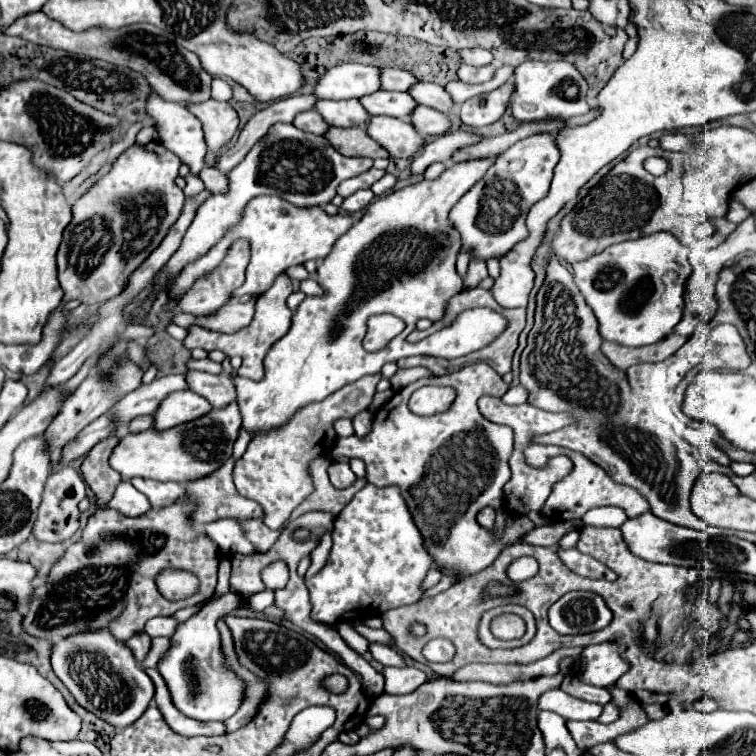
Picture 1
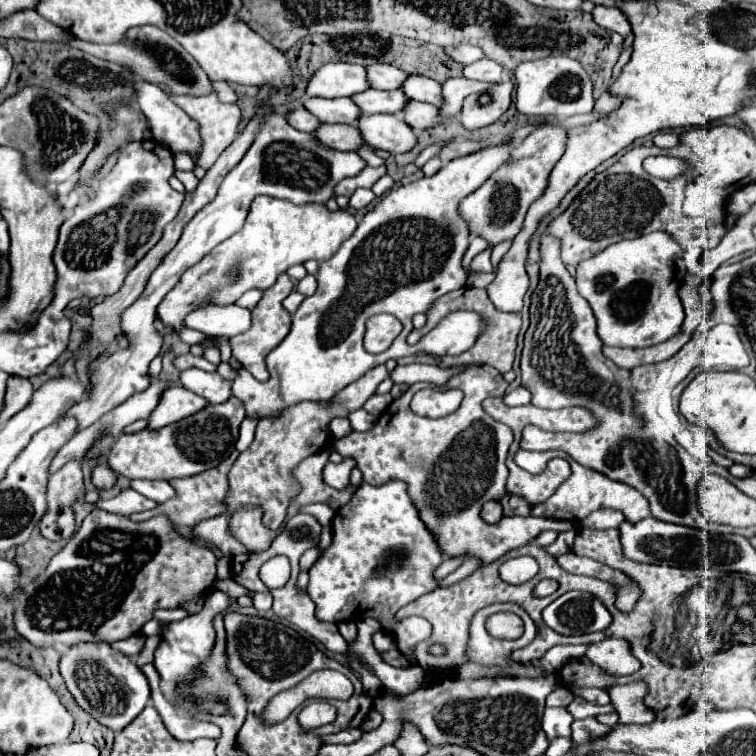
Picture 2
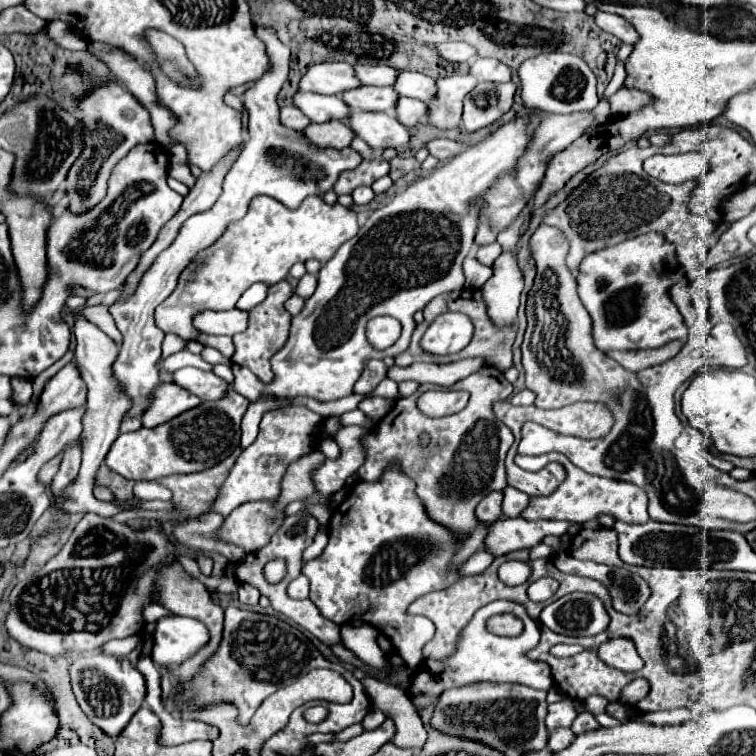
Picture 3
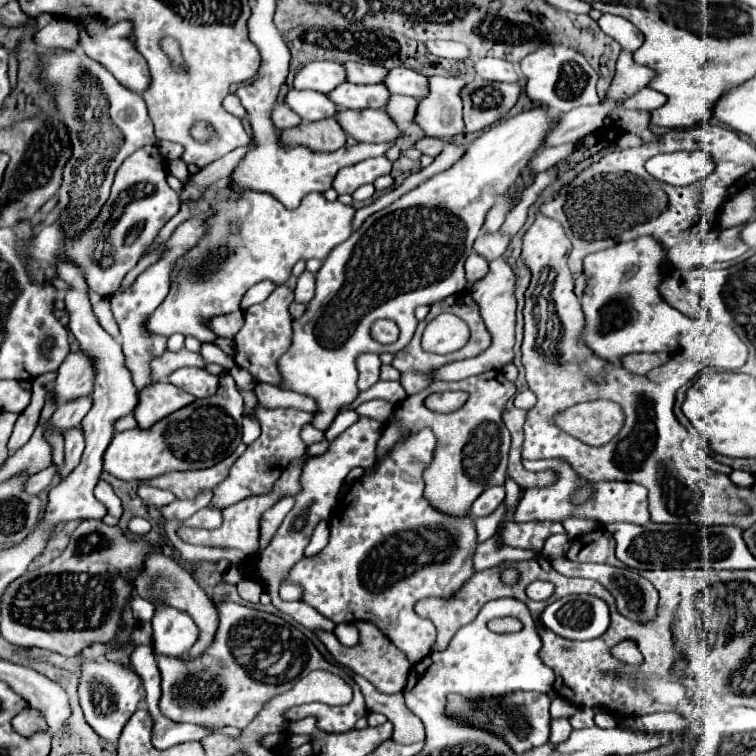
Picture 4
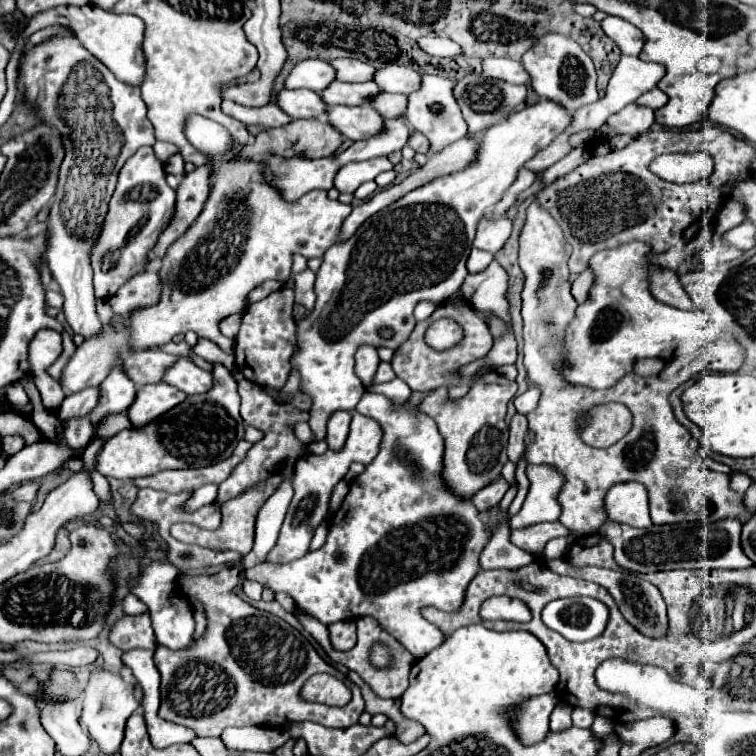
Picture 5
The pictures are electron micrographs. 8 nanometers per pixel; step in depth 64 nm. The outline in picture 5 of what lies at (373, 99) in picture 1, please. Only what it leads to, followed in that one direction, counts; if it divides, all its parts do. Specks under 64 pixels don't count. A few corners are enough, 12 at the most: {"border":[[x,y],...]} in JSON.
{"border":[[334,80],[320,92],[328,106],[360,106],[376,92],[374,82]]}

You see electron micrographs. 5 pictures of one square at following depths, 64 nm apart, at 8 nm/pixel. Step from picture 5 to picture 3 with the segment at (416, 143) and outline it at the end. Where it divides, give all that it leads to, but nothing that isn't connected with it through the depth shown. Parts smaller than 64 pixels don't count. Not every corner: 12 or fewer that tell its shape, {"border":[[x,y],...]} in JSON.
{"border":[[430,140],[426,150],[438,160],[456,156],[464,144],[446,140]]}

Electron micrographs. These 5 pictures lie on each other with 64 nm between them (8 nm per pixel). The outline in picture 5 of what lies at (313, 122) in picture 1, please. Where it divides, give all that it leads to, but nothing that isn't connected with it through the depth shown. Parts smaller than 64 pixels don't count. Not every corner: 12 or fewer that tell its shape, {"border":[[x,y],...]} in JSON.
{"border":[[222,102],[222,112],[246,126],[284,126],[292,118],[274,102],[248,108]]}

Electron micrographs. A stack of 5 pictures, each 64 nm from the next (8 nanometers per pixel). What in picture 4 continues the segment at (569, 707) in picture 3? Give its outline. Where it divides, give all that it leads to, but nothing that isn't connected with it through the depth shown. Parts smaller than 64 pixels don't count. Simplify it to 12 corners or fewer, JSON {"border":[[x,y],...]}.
{"border":[[560,698],[552,700],[552,718],[570,718],[576,706]]}

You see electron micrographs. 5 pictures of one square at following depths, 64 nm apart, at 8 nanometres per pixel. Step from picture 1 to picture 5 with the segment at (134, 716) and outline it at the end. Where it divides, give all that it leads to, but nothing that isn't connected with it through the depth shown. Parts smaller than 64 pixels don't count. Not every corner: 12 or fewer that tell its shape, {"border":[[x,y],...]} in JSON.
{"border":[[92,670],[80,724],[116,754],[140,706],[118,674]]}

